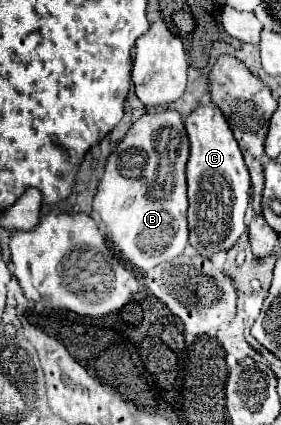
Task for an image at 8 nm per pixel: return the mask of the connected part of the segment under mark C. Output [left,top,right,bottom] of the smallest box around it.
[184,104,250,256]

